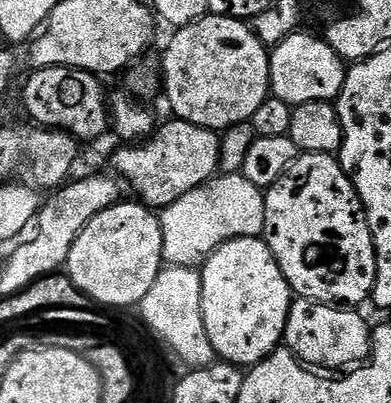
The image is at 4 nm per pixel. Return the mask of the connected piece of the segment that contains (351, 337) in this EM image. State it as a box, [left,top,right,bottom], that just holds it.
[284,298,371,373]

